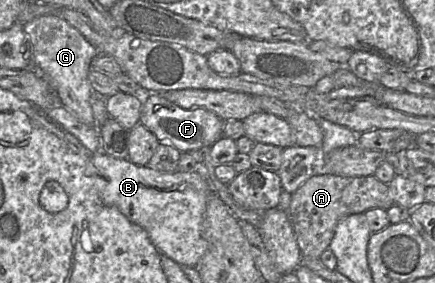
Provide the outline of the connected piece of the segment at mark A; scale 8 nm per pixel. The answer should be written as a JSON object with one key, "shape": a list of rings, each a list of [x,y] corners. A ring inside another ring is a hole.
{"shape":[[[315,173],[291,195],[288,215],[293,225],[303,257],[320,258],[329,248],[338,222],[352,214],[365,213],[373,208],[387,210],[394,204],[389,186],[375,175],[342,177]]]}

